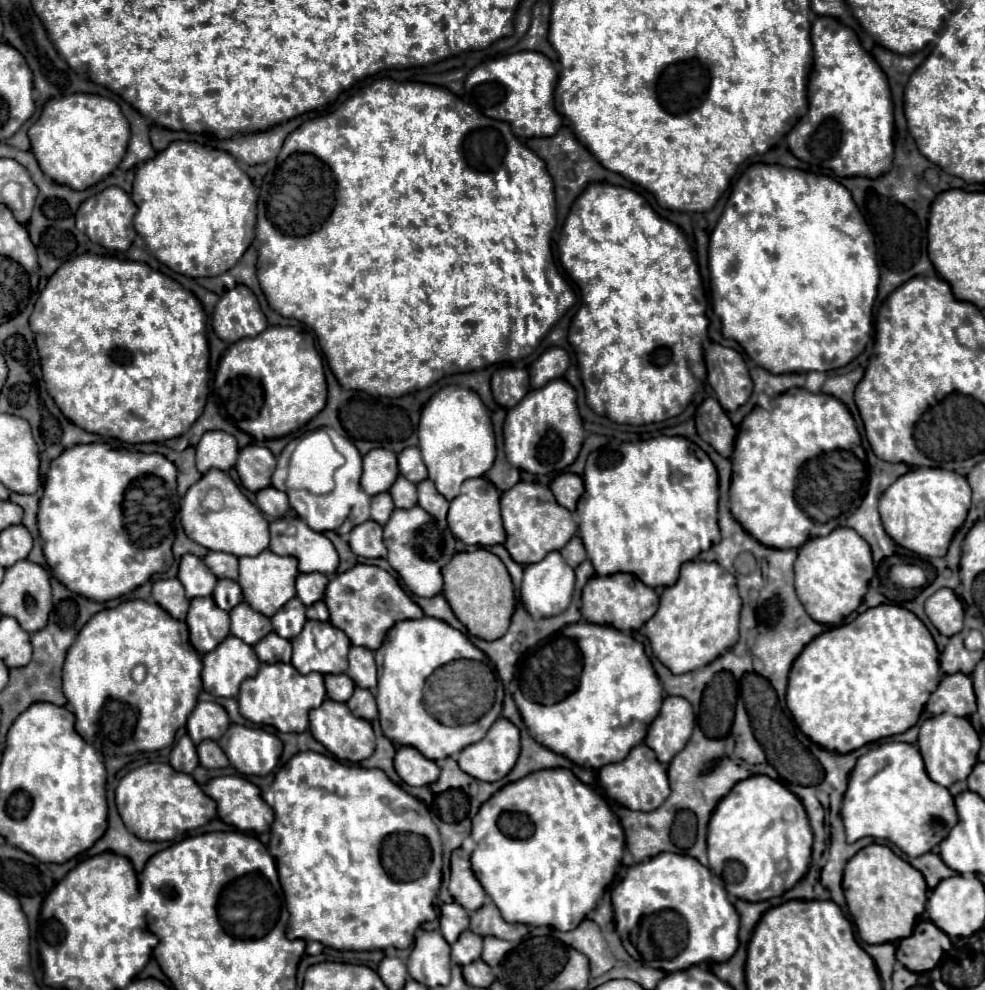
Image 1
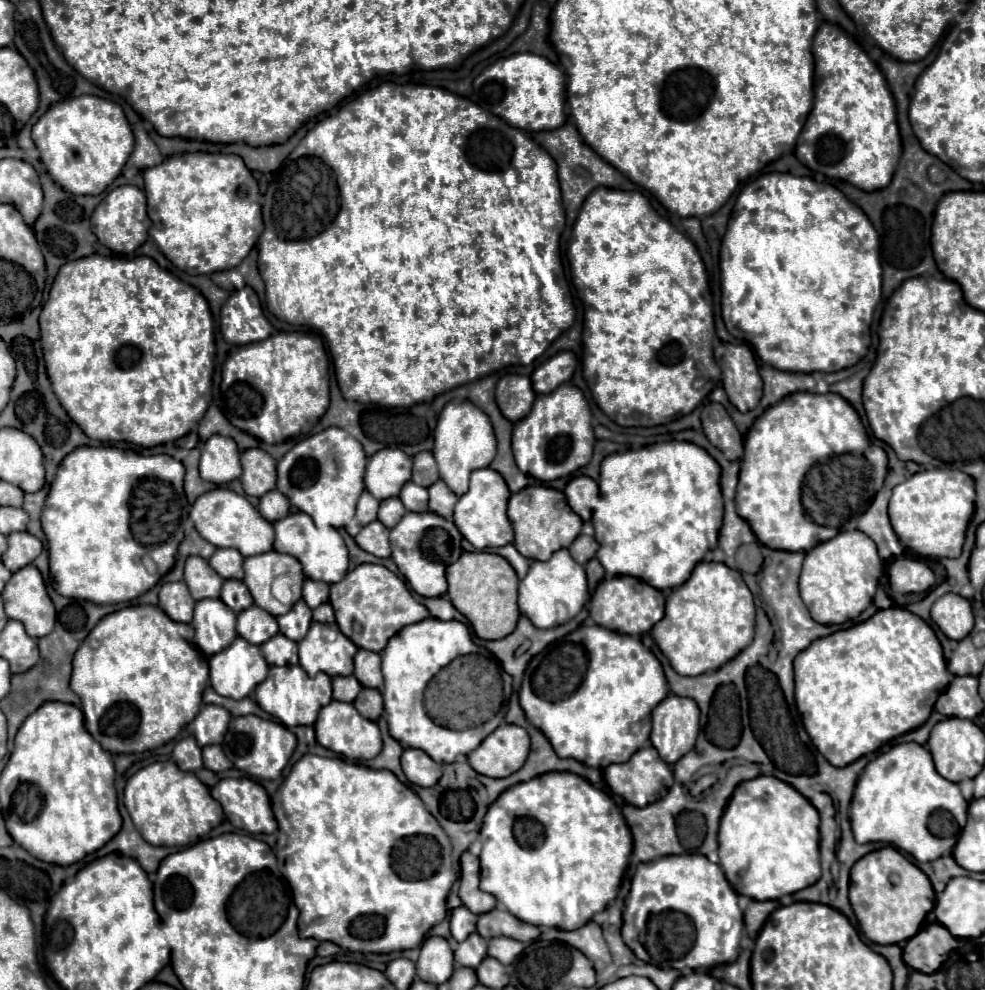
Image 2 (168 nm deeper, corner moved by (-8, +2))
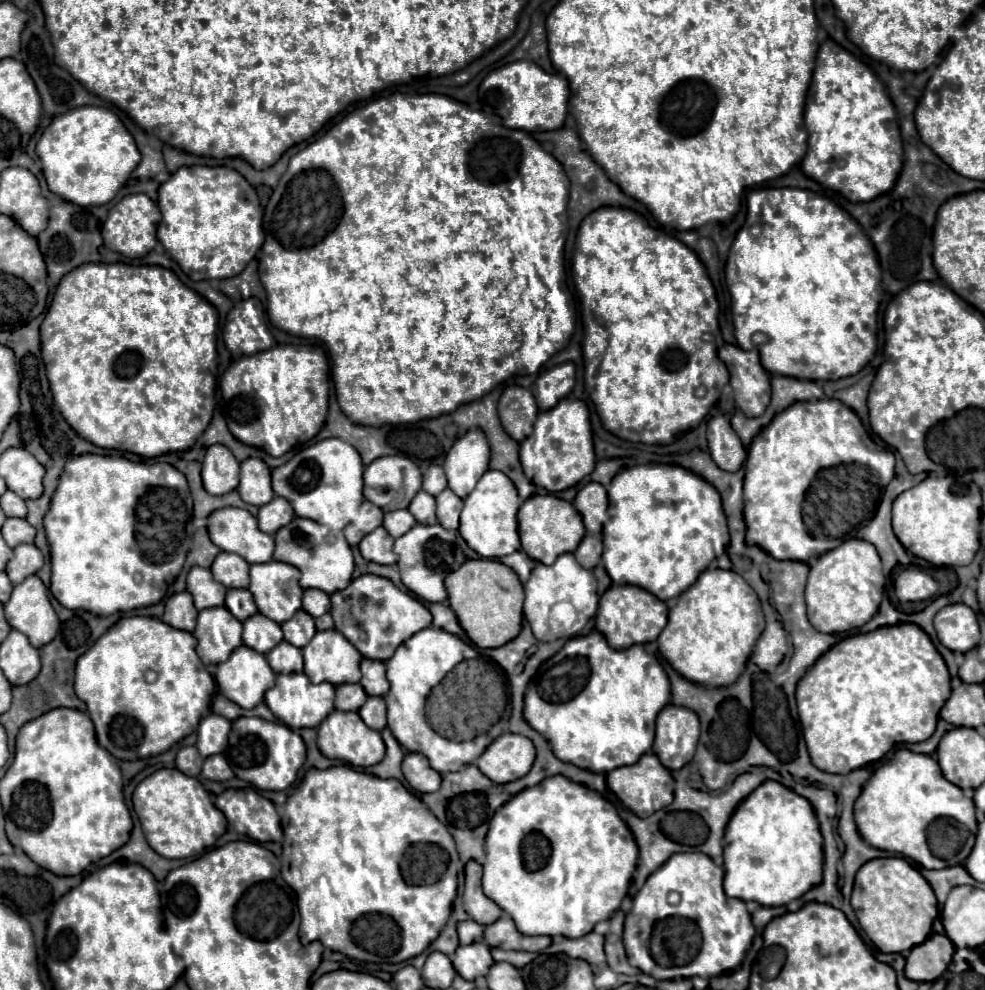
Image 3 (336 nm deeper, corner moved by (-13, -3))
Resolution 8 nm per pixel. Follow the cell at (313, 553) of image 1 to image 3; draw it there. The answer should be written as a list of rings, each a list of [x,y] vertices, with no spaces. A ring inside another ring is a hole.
[[[295,517],[289,525],[275,533],[275,561],[285,561],[301,571],[299,585],[303,589],[321,589],[325,593],[335,593],[345,589],[353,575],[353,553],[345,541],[343,531],[333,531],[321,527],[319,523],[303,517]]]

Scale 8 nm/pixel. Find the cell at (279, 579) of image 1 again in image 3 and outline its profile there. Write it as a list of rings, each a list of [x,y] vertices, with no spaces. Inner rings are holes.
[[[269,561],[251,565],[251,585],[249,591],[255,597],[259,613],[271,617],[273,621],[287,621],[301,609],[301,595],[283,595],[283,585],[289,583],[289,591],[295,589],[299,581],[299,569],[283,561]]]

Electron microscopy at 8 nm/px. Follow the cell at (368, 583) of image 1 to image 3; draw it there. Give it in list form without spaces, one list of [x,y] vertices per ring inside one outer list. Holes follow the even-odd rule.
[[[361,575],[353,579],[349,587],[335,591],[331,595],[331,615],[335,629],[341,631],[363,657],[377,661],[387,661],[407,637],[431,625],[431,613],[421,601],[379,575]]]

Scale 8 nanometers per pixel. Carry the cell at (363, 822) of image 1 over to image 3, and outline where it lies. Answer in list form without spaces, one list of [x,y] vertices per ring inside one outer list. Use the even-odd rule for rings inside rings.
[[[335,765],[329,769],[309,769],[305,779],[301,781],[301,787],[289,795],[285,801],[285,813],[281,819],[283,825],[284,840],[282,845],[281,874],[289,887],[293,887],[297,895],[297,907],[301,917],[299,938],[304,946],[311,941],[321,941],[325,947],[333,951],[341,951],[351,959],[357,961],[369,961],[369,963],[401,963],[407,961],[419,953],[423,953],[429,943],[437,939],[441,929],[445,927],[452,911],[453,899],[457,895],[457,873],[459,873],[459,855],[455,849],[455,841],[447,827],[419,801],[413,793],[409,793],[397,779],[381,779],[363,771],[355,771],[349,765]]]

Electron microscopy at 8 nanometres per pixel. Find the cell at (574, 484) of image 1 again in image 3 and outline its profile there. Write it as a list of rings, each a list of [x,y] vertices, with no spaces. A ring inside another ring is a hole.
[[[587,483],[579,489],[573,499],[575,509],[583,515],[583,523],[589,533],[601,533],[605,511],[607,511],[607,491],[599,483]]]

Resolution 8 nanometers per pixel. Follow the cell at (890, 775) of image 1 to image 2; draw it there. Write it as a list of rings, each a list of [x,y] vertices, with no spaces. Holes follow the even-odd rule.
[[[916,742],[896,744],[874,758],[864,768],[850,806],[856,842],[888,842],[918,862],[932,862],[952,854],[954,836],[962,832],[960,826],[966,826],[966,816],[968,802],[962,798],[960,786],[938,776],[930,752]]]

